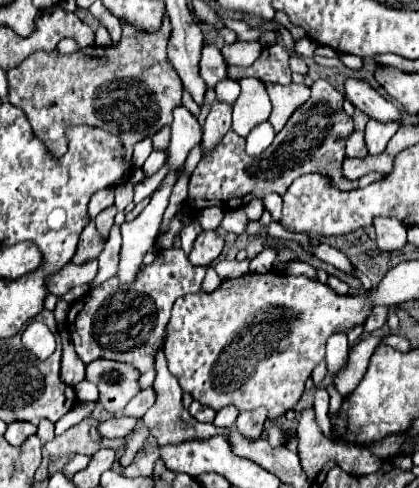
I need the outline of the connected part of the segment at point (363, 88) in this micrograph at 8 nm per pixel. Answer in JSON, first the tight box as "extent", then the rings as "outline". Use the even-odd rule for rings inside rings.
{"extent":[344,78,400,122],"outline":[[[346,78],[344,80],[344,92],[346,98],[362,112],[368,116],[380,120],[380,122],[390,122],[390,120],[400,120],[400,112],[394,104],[384,100],[368,82],[358,80],[358,78]]]}

